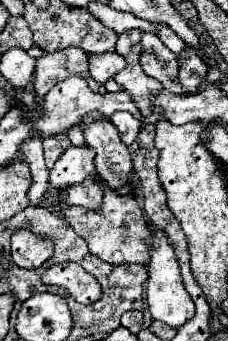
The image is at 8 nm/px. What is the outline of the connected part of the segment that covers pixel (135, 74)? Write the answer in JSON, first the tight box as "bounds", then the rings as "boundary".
{"bounds":[114,44,163,116],"boundary":[[[134,44],[126,56],[128,62],[126,68],[120,70],[114,76],[114,80],[132,96],[132,100],[136,100],[140,112],[148,116],[148,112],[152,112],[152,96],[156,96],[156,92],[160,92],[163,87],[140,68],[138,56],[140,56],[140,44]]]}

